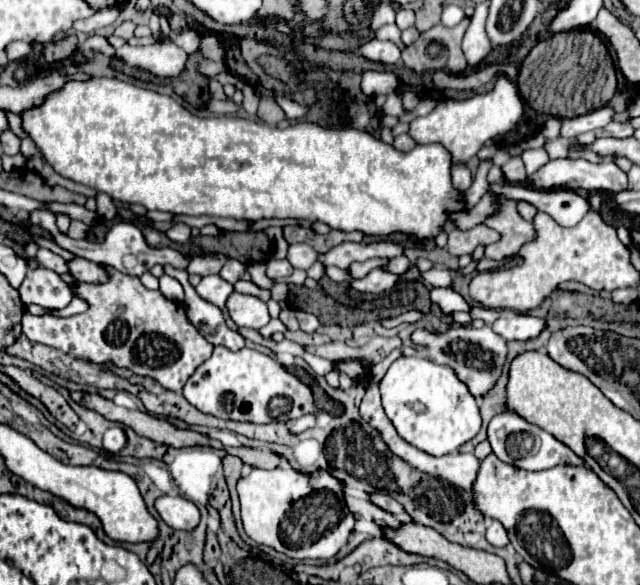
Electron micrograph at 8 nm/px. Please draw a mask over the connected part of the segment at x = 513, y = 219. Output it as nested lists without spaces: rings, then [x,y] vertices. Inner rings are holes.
[[[494,194],[494,204],[498,208],[486,218],[484,224],[498,230],[502,234],[502,240],[486,246],[486,258],[502,260],[508,254],[516,254],[524,242],[532,240],[532,224],[518,214],[516,200]]]

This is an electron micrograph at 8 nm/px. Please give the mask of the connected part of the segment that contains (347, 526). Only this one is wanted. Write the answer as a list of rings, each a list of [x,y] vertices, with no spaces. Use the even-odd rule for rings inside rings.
[[[254,468],[248,476],[238,480],[238,496],[240,496],[240,508],[242,508],[242,524],[246,534],[262,544],[270,546],[290,558],[304,560],[304,558],[334,558],[342,546],[346,546],[348,536],[354,528],[354,516],[346,508],[346,504],[340,498],[340,492],[336,488],[342,488],[342,482],[326,474],[324,470],[318,470],[316,474],[300,474],[292,468],[288,470],[260,470]]]

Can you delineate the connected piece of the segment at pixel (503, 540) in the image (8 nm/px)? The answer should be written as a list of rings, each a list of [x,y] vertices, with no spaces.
[[[486,520],[486,540],[496,548],[504,548],[510,542],[504,532],[504,526],[496,520]]]

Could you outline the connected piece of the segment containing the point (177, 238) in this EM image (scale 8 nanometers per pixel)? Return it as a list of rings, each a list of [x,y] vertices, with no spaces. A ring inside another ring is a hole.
[[[176,222],[176,224],[170,226],[170,230],[166,232],[166,236],[168,236],[172,242],[184,244],[184,242],[188,242],[188,238],[190,238],[190,226],[186,226],[184,222]]]

